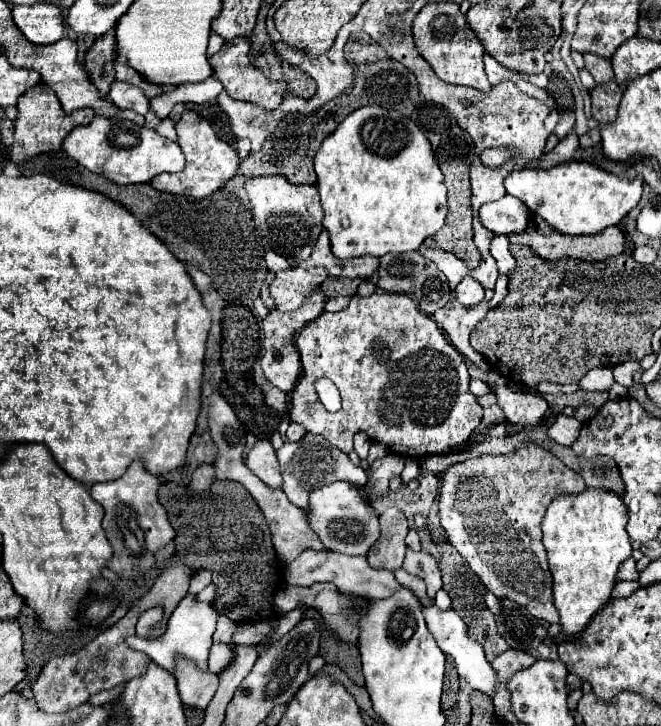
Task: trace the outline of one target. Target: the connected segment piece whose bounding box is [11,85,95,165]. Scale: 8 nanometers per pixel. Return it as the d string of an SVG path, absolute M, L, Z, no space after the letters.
M47 85L31 89L27 95L23 95L23 99L19 99L19 103L17 103L17 111L19 111L19 117L15 121L15 133L13 133L15 143L13 143L13 151L11 151L11 161L15 165L25 163L39 153L61 149L63 139L77 125L89 125L93 115L95 115L91 109L79 109L79 111L73 111L73 113L65 113L61 109L59 99L55 97L55 93L51 93L51 89Z

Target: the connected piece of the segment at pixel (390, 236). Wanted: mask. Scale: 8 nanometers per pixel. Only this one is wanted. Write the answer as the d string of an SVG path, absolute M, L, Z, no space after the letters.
M369 105L347 115L319 147L315 155L315 173L321 207L325 211L323 227L329 231L331 251L339 259L417 251L427 237L433 237L435 231L443 227L447 213L447 187L433 157L431 143L411 119L395 109Z

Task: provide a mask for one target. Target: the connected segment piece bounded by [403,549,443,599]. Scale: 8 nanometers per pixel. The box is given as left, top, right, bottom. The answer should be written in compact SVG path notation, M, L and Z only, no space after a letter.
M407 549L405 561L403 561L403 569L409 571L411 575L421 577L427 583L427 595L433 599L435 593L443 587L441 583L441 571L439 571L439 563L433 555L425 553L425 551L411 551Z

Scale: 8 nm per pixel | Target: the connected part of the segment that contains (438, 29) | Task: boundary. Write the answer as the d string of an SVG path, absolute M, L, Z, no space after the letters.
M427 3L413 21L413 37L419 53L433 67L435 75L447 83L489 91L491 83L483 71L483 45L467 27L457 3Z

